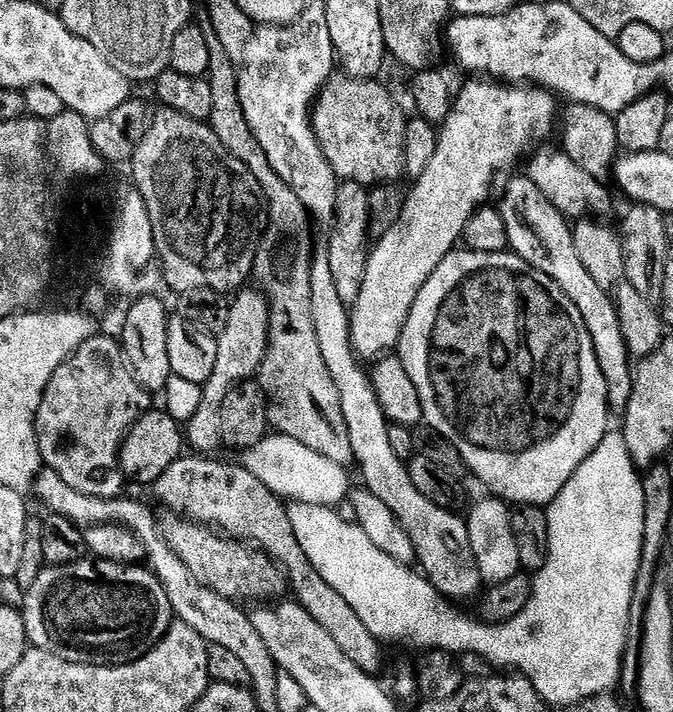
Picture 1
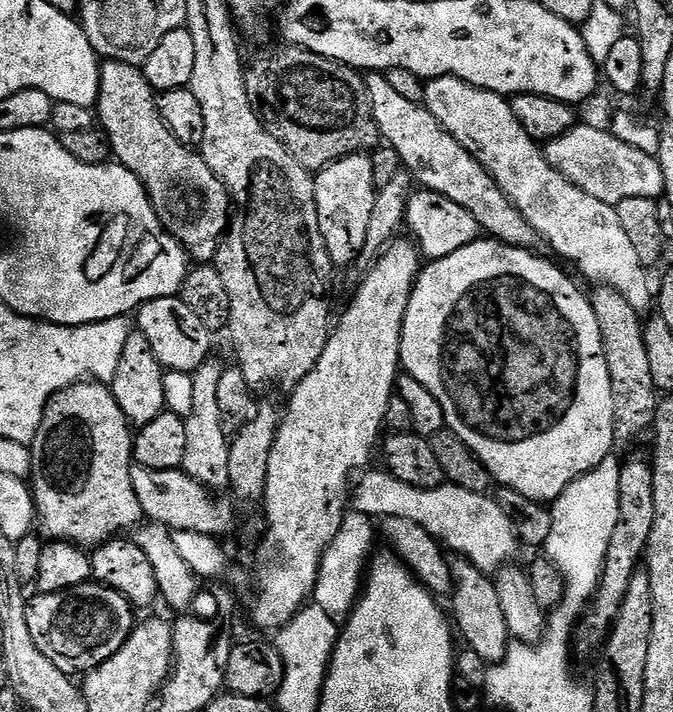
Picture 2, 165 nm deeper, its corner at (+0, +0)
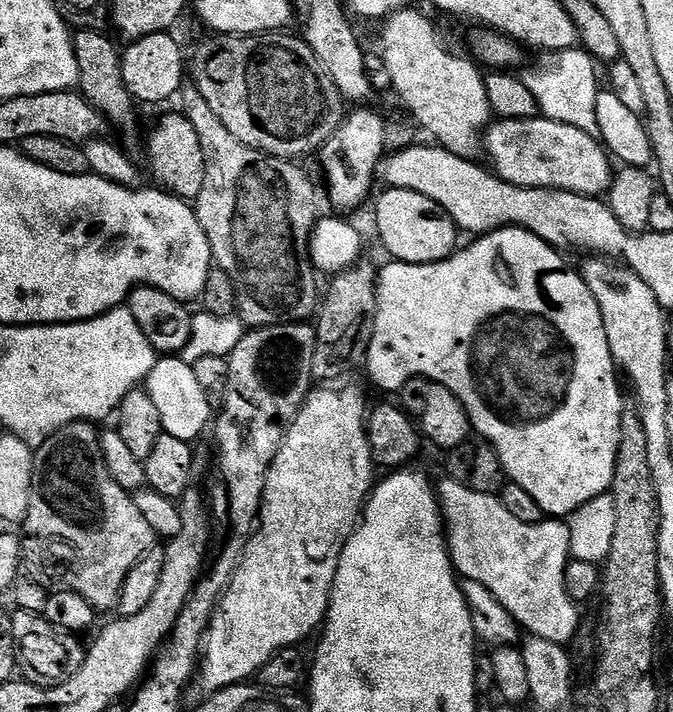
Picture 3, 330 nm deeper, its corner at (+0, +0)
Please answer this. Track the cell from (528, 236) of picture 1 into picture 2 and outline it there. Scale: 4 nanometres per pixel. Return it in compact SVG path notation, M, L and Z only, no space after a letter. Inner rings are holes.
M367 73L366 83L372 121L376 123L383 143L399 154L401 165L421 189L442 194L450 198L450 202L458 202L458 206L470 210L470 214L474 214L481 229L491 239L529 250L541 243L534 226L522 218L498 182L494 182L492 175L437 122L434 114L430 114L423 103L406 101L390 86L384 74Z

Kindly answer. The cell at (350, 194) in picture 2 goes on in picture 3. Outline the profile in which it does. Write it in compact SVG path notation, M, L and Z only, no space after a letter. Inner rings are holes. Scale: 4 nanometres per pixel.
M356 106L345 115L344 120L334 130L334 134L318 153L318 161L324 167L324 180L328 183L328 200L341 213L360 208L373 195L372 179L378 176L380 161L384 159L385 117L376 113L372 106Z

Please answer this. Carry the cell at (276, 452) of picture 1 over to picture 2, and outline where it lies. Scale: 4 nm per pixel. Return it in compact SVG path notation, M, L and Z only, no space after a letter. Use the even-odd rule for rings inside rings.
M386 470L372 471L361 471L351 485L350 504L355 511L373 518L410 518L410 522L418 522L418 526L422 526L426 534L440 541L449 553L456 552L452 554L469 560L478 570L486 574L495 574L509 562L515 561L512 559L515 558L516 551L522 548L520 540L517 539L516 526L491 495L462 490L457 484L447 482L441 488L415 488L406 486L406 482L398 482L398 478L394 478Z

